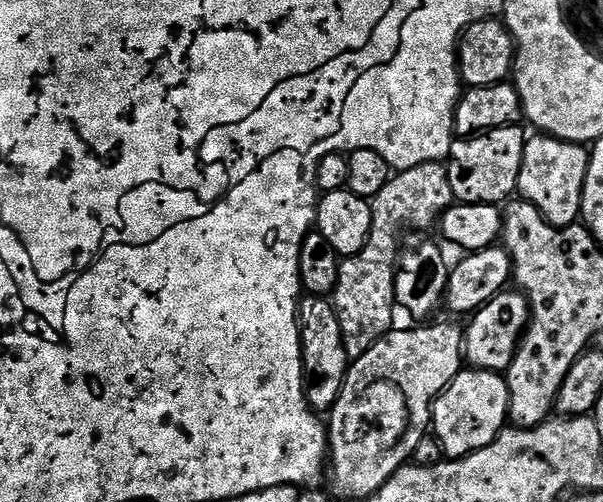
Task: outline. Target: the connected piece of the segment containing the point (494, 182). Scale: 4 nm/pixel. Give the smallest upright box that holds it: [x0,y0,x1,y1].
[447,125,527,205]

